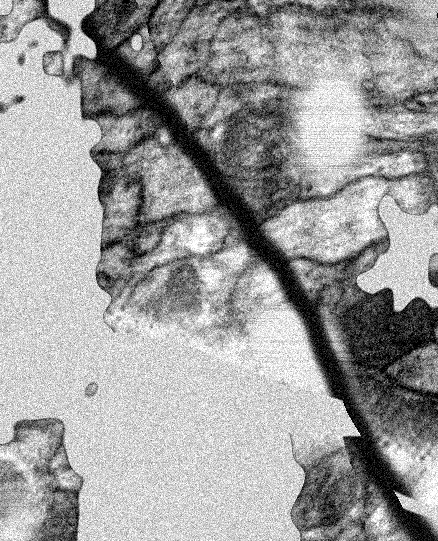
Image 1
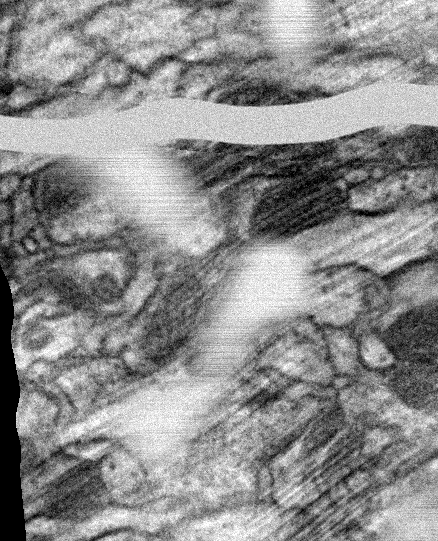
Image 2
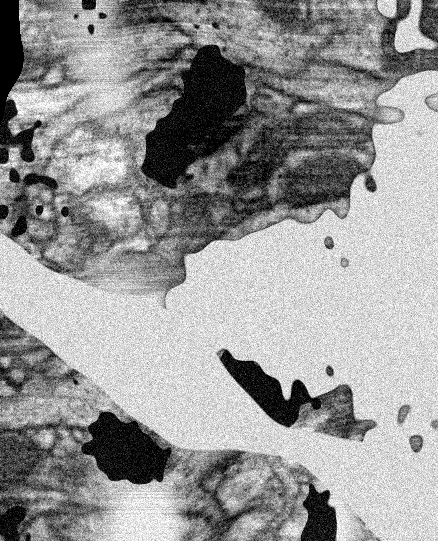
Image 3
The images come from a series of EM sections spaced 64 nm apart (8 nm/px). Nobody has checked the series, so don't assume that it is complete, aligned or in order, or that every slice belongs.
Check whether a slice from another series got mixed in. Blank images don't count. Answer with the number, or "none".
none

